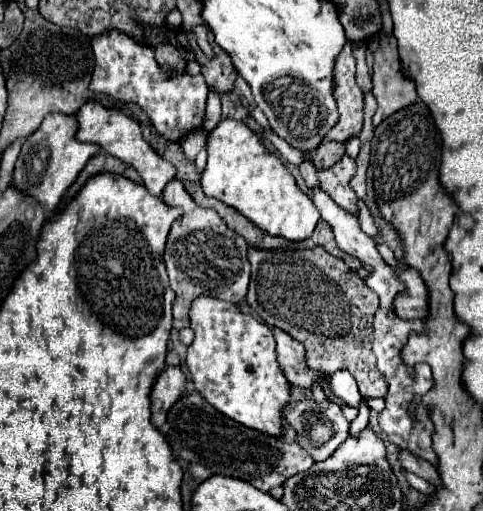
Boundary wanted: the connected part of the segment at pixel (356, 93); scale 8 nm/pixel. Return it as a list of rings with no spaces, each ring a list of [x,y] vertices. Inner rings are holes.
[[[346,43],[342,53],[336,59],[336,103],[340,111],[340,121],[332,127],[328,141],[348,141],[350,137],[358,137],[362,131],[364,119],[364,93],[356,85],[356,59],[352,55],[352,45]]]

